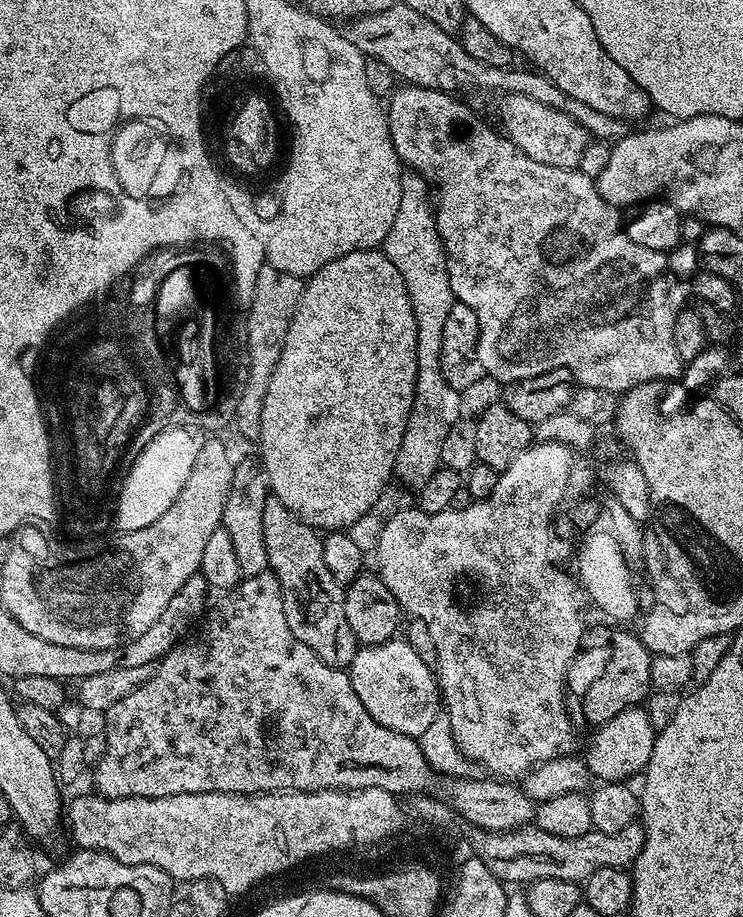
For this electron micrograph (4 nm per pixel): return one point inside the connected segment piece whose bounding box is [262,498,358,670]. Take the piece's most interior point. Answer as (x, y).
(314, 602)

